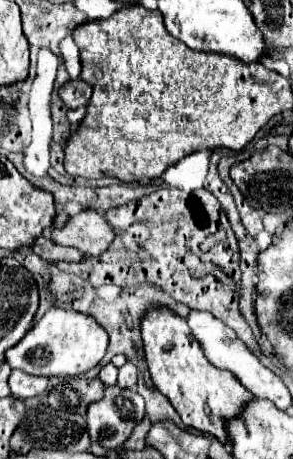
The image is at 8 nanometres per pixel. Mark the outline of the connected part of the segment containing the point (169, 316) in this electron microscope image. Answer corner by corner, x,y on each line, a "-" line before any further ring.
149,305
147,307
147,311
141,317
141,337
143,337
145,359
147,359
147,367
149,367
151,379
155,383
155,387
171,401
171,405
175,407
175,411
181,415
183,423
189,425
189,427
193,427
193,429
197,429
197,431
211,433
221,443
227,443
227,435
223,431
223,419
233,417
233,415
239,415
239,411
243,409
243,405
253,395
247,393
247,389
243,389
243,385
239,385
239,381
235,381
235,377
231,377
231,373
219,371
219,369
215,369
207,361
207,357
203,353
203,347
191,335
191,329
187,325
187,319
185,317
179,317
167,305

